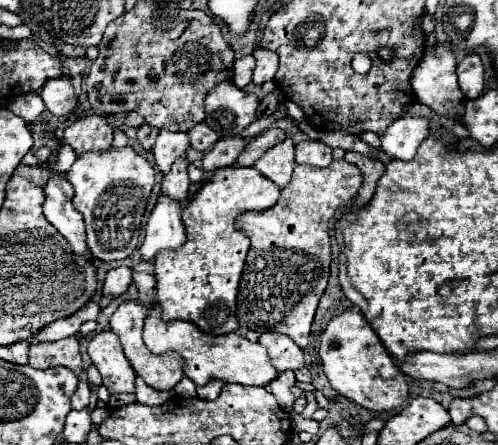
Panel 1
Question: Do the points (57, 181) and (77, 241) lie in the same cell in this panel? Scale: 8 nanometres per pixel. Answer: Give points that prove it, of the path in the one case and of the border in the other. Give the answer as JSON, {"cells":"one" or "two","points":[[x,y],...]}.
{"cells":"one","points":[[53,189],[56,205]]}

